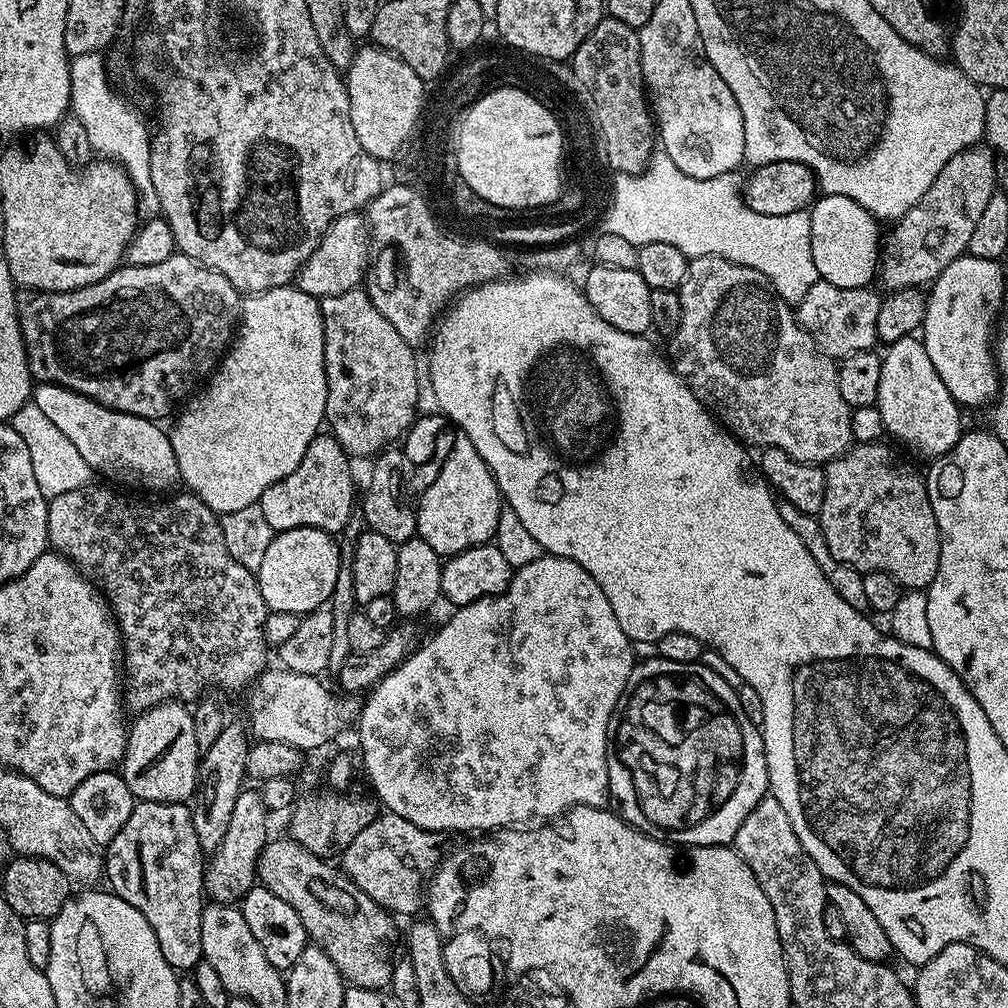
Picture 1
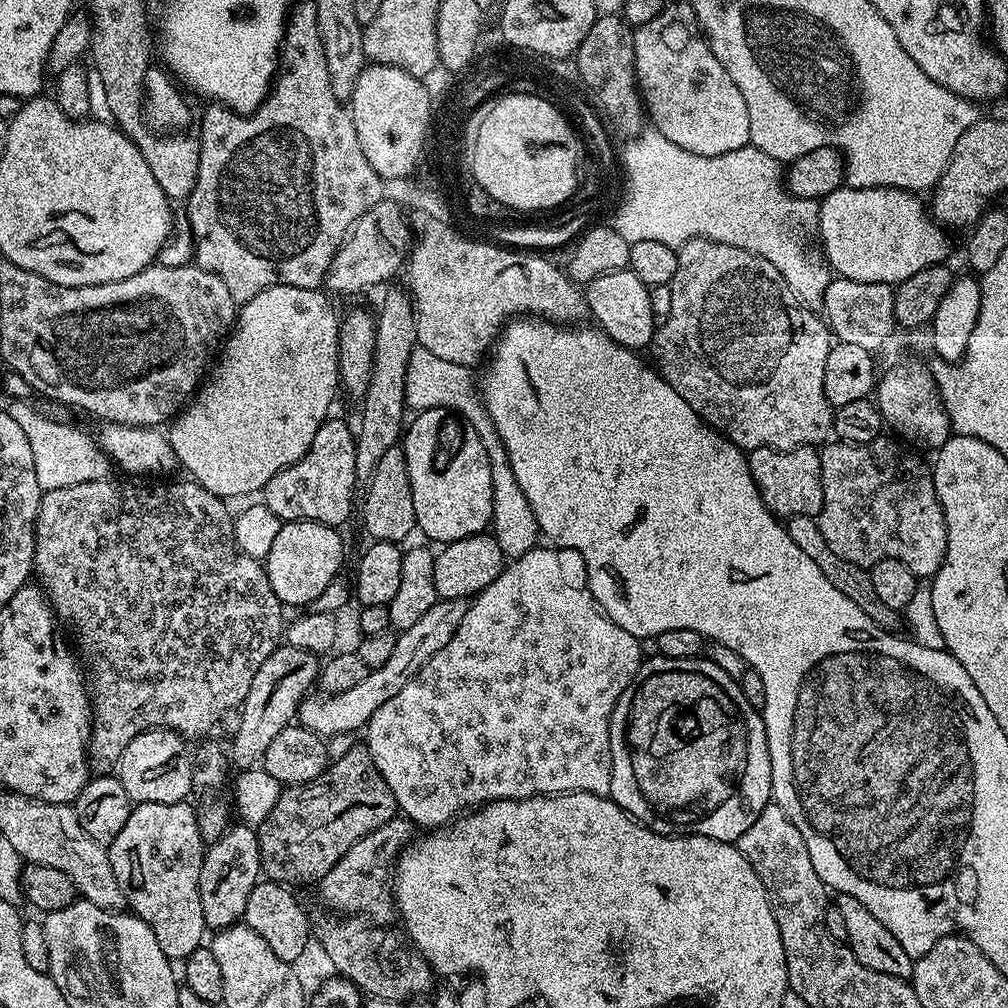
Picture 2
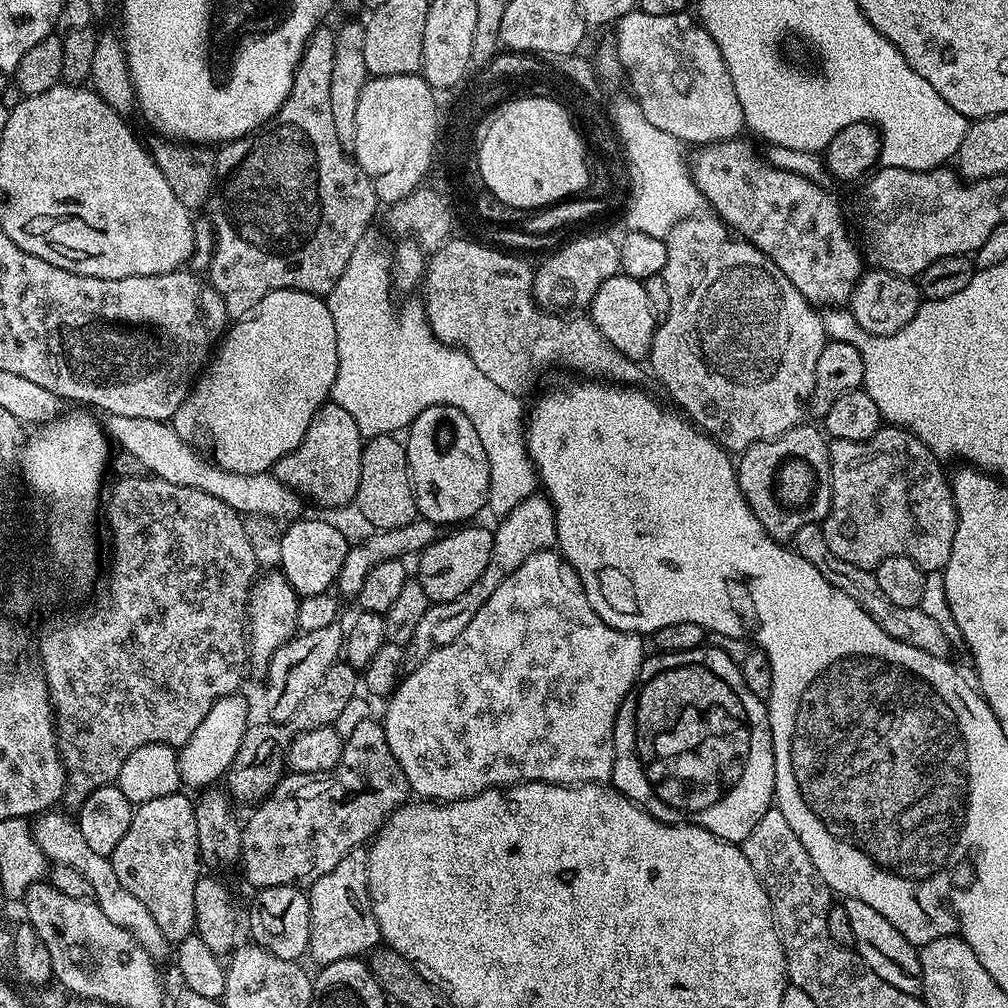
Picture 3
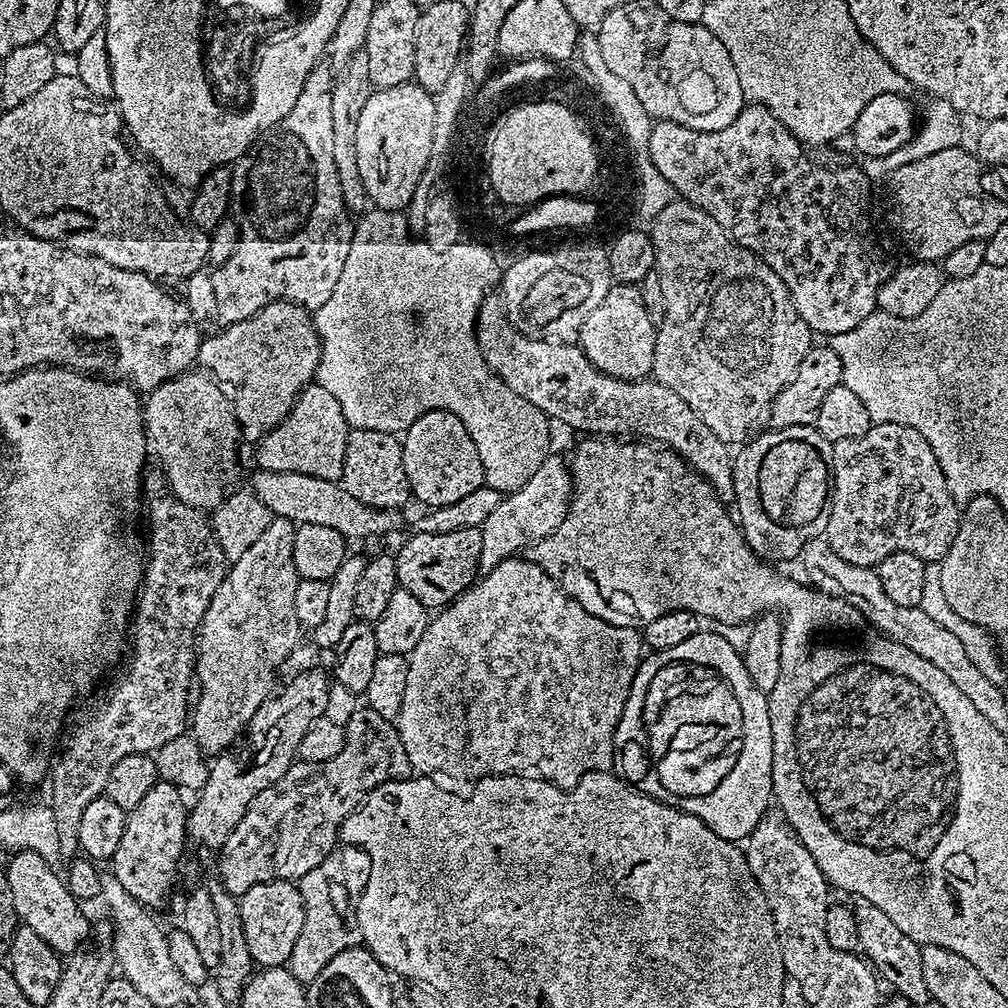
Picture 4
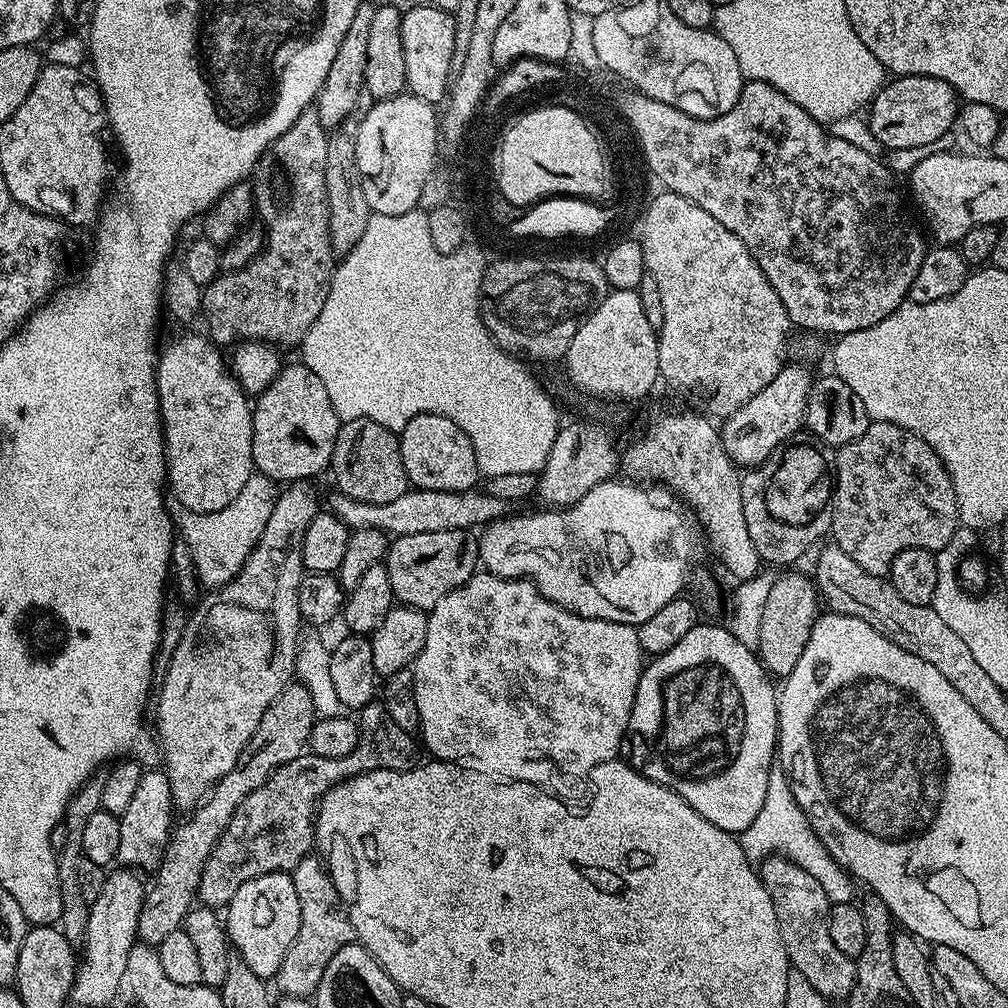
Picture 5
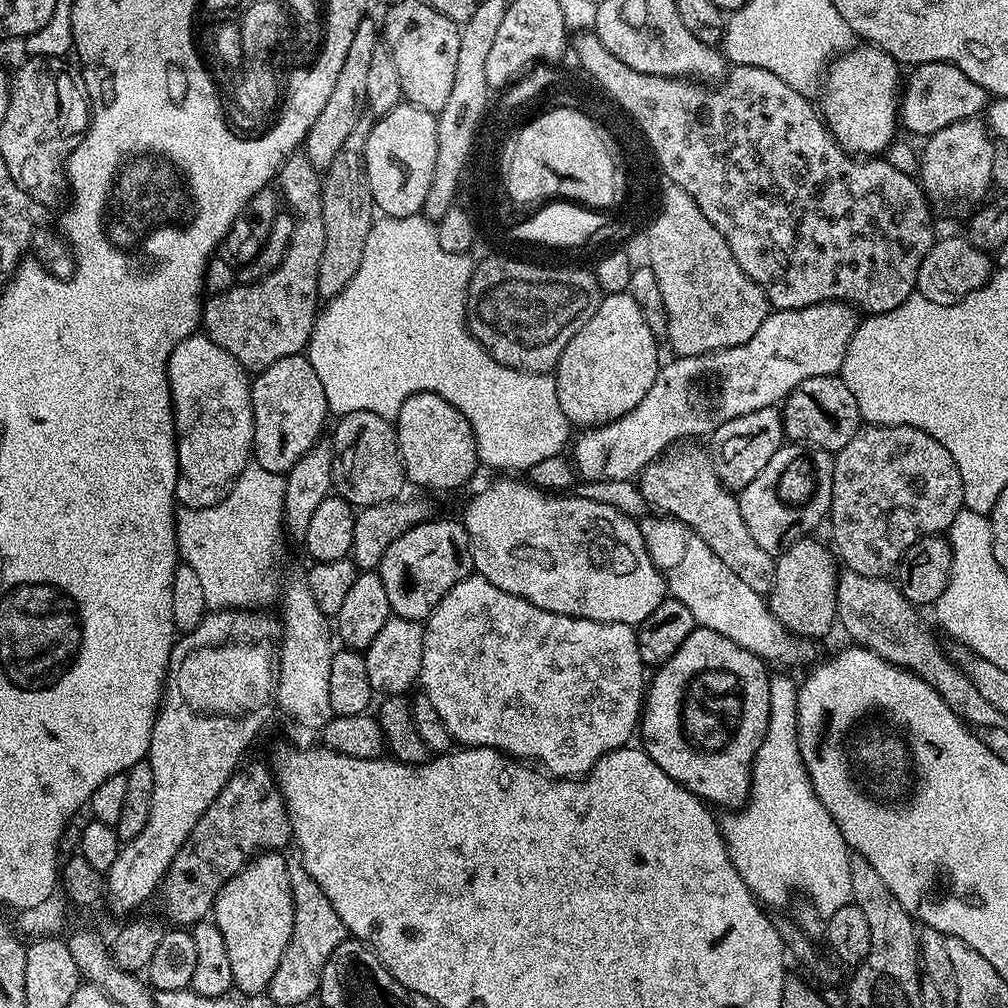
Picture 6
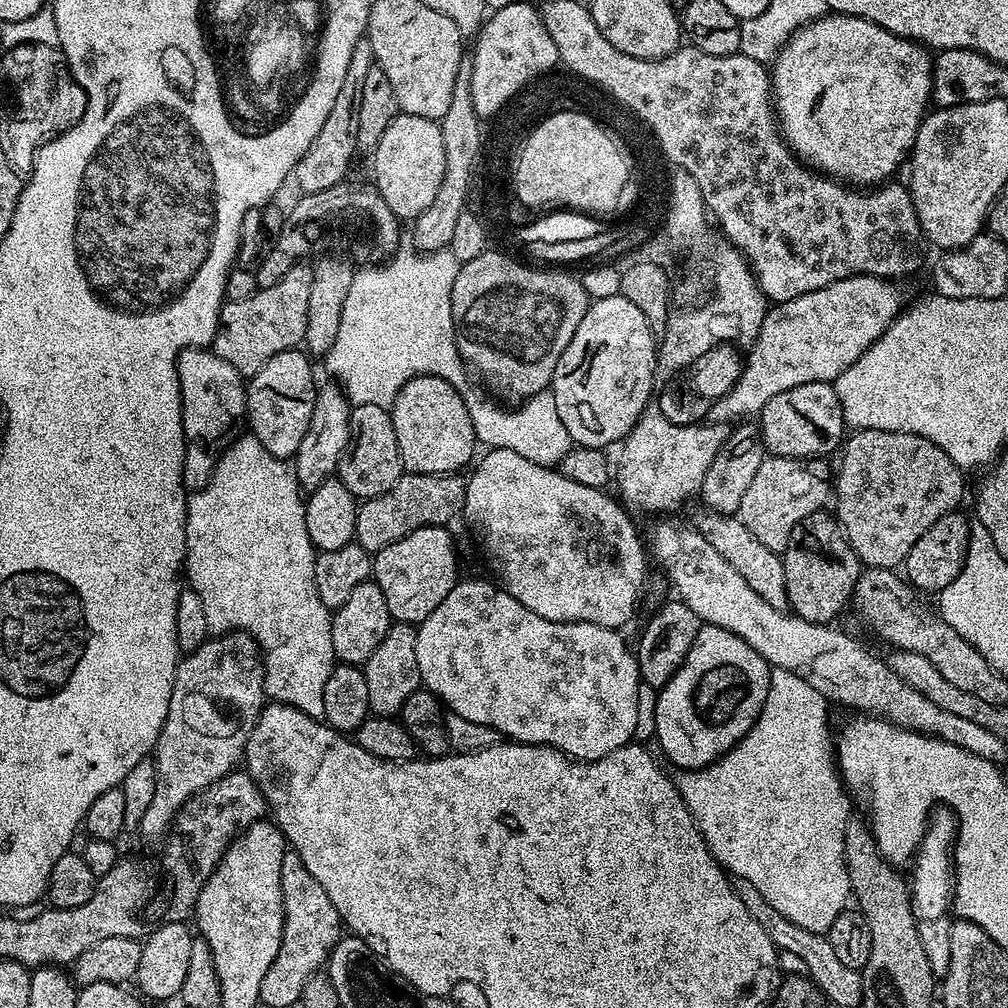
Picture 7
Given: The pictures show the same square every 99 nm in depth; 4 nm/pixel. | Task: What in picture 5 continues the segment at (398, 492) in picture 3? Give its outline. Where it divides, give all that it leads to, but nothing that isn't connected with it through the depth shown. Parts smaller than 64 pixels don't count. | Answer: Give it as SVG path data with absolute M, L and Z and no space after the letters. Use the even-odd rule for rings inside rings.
M358 418L341 423L334 446L330 473L336 479L335 486L342 495L358 502L386 503L403 496L410 488L408 475L402 466L400 437L378 422Z

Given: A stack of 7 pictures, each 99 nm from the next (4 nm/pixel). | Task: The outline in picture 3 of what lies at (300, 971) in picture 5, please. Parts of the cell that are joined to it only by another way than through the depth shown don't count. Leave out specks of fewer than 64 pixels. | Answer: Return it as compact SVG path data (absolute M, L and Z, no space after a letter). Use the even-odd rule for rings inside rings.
M361 846L350 850L330 874L322 874L307 889L310 902L310 942L307 955L316 966L333 964L351 956L357 958L371 953L381 943L372 906L368 902L368 849Z

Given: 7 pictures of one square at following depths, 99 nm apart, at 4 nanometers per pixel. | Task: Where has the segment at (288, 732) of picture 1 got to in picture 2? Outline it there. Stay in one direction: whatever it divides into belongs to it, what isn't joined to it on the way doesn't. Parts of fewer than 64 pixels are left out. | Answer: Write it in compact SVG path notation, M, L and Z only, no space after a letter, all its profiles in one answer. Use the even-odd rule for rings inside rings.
M462 599L440 600L434 606L430 606L430 610L426 610L426 614L422 614L422 618L414 622L414 626L397 635L390 658L386 658L382 666L371 669L368 676L362 678L362 682L358 682L358 686L350 686L350 690L331 694L305 696L300 704L298 724L323 738L337 736L343 732L359 733L359 728L361 731L367 725L374 710L378 710L382 702L390 702L390 698L394 698L394 694L398 694L398 690L402 690L402 686L406 686L406 682L410 682L410 678L414 678L418 670L426 666L426 662L430 662L430 658L434 658L434 654L438 654L438 650L442 650L446 642L450 642L450 638L454 638L468 605L469 601Z

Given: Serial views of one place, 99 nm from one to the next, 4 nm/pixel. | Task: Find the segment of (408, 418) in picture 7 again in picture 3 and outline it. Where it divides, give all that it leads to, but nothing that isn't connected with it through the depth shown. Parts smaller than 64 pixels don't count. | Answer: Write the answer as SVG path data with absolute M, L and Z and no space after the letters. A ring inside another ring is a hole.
M430 406L426 410L422 410L422 414L418 414L418 418L414 418L414 422L409 424L406 429L406 447L408 450L408 472L412 475L412 491L416 493L416 511L423 519L430 521L432 524L441 526L460 526L465 522L472 522L476 515L481 511L485 511L488 503L488 487L490 486L490 462L486 458L486 450L482 450L482 442L478 439L478 430L474 430L474 425L470 423L470 418L466 418L466 414L462 414L462 410L458 410L454 406Z

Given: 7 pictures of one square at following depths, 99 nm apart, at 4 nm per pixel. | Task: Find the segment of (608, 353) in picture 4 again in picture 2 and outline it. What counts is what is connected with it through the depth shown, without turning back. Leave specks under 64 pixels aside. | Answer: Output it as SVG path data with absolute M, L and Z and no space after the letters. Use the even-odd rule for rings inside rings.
M613 270L603 272L598 278L587 281L586 295L588 311L591 319L598 325L600 331L616 344L633 350L644 350L652 343L656 335L658 322L650 310L650 294L648 285L638 278L631 270Z

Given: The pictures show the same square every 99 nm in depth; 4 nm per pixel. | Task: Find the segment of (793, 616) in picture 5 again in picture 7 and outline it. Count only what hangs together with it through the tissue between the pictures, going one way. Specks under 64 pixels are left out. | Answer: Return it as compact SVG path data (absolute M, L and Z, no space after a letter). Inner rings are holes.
M821 510L802 518L790 534L790 542L783 550L782 559L788 608L795 615L806 622L831 625L847 604L849 607L862 565L844 536L839 520L831 511Z

